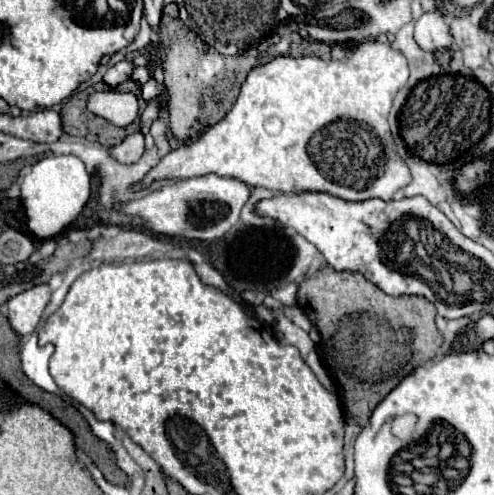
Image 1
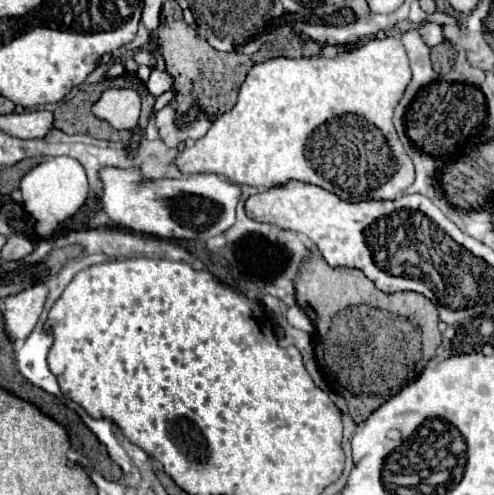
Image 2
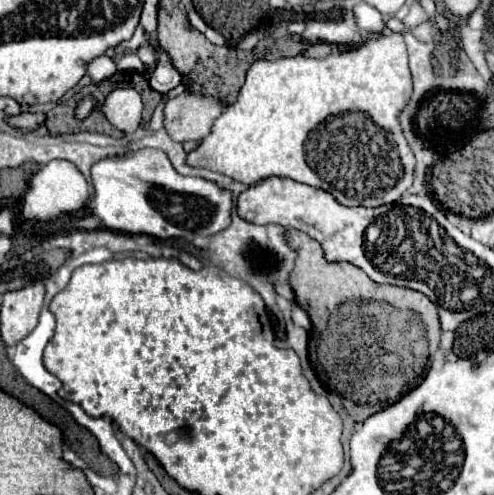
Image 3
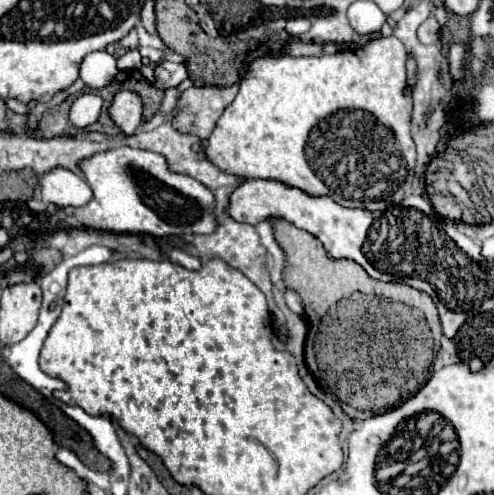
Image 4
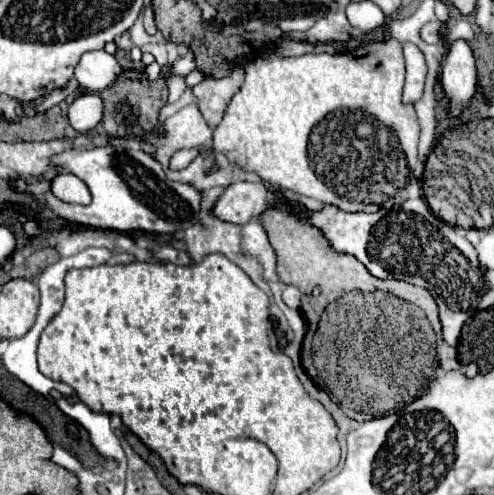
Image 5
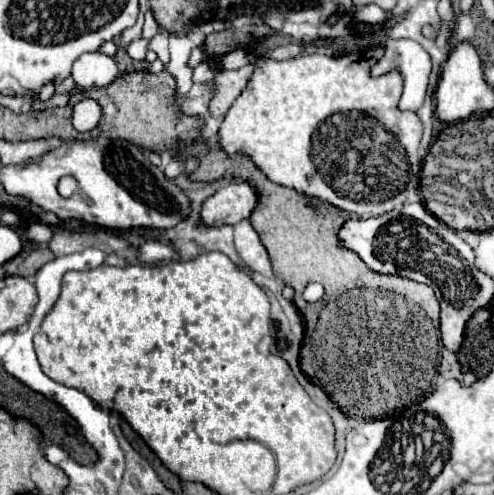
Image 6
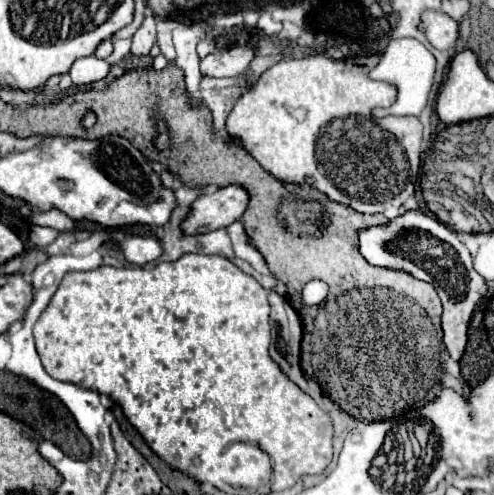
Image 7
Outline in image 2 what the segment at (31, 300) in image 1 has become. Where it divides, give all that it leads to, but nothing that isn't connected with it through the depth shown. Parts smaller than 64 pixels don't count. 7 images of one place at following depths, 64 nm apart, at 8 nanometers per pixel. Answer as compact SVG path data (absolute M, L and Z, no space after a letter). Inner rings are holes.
M36 284L28 290L4 298L4 324L6 334L12 342L30 336L30 332L38 324L46 298L48 298L46 284Z

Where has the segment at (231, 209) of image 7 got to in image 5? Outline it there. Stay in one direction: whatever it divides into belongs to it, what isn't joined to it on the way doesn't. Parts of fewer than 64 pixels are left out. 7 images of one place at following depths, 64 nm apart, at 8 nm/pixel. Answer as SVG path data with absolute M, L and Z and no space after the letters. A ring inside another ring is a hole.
M264 182L230 184L216 200L212 214L224 222L246 224L252 216L260 216L264 208L276 204L278 194Z

